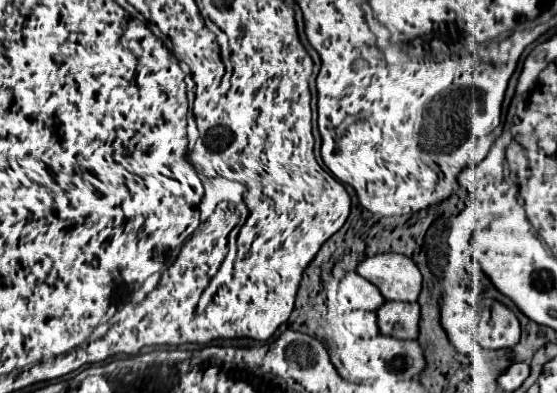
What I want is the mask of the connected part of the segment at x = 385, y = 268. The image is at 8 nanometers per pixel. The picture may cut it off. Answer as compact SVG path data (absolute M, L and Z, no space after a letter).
M397 253L367 257L357 273L371 281L387 301L415 301L421 291L421 273L413 259Z

